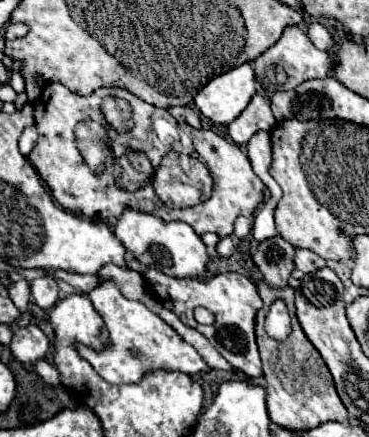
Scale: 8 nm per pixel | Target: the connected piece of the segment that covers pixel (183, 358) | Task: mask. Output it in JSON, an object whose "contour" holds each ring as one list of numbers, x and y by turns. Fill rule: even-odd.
{"contour":[[100,284,98,288,94,288,92,292,88,292,88,298,92,300,94,308,98,310,98,314,102,316,108,332,110,332,110,340,112,340,112,348,110,350,104,350,104,352,94,352,90,348,84,348,84,346,78,346,78,352,82,358,86,358,94,370,110,384,134,384,138,382,148,370,154,370,154,368,166,368,166,370,180,370,180,372,186,372,186,374,198,374,198,372,206,372,208,366,206,362,198,356,198,352,194,348,190,348,190,344,186,344,174,328,170,328,160,316,156,316,152,310,148,310,142,302,136,302,136,300,128,300,120,294,120,290,114,286,114,284]]}

